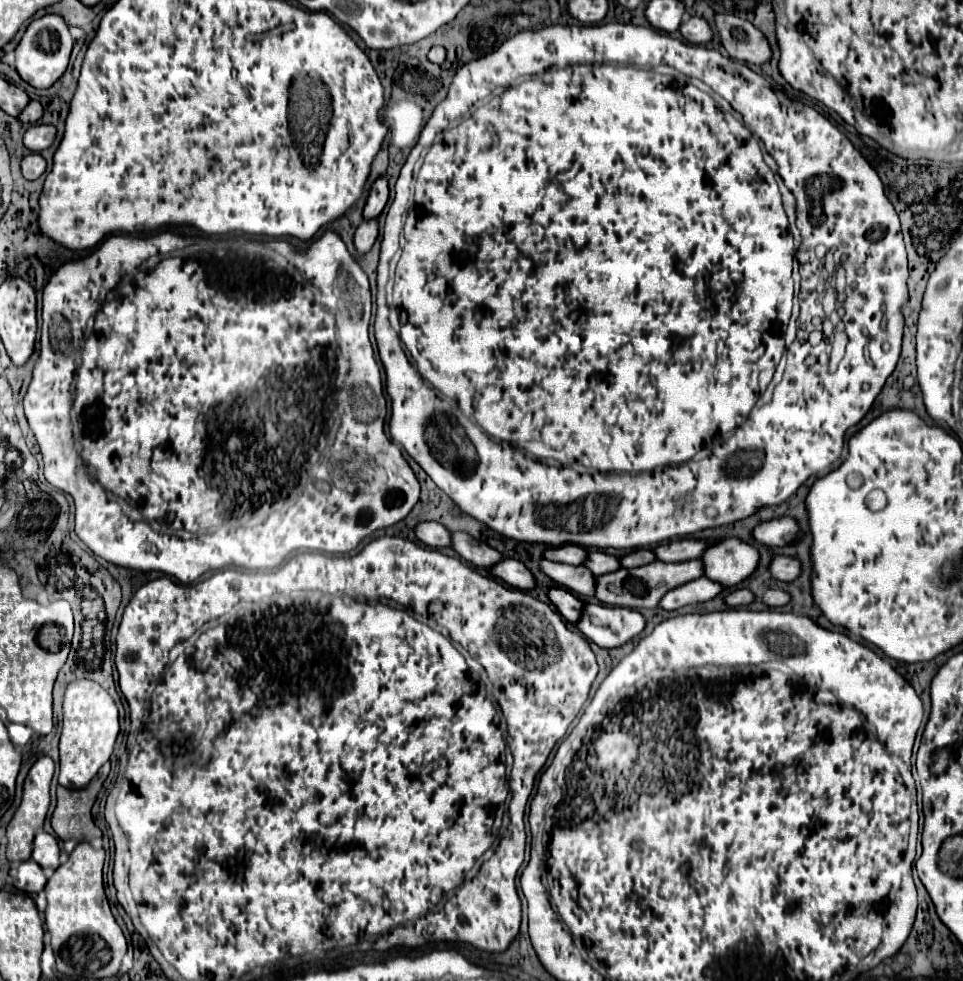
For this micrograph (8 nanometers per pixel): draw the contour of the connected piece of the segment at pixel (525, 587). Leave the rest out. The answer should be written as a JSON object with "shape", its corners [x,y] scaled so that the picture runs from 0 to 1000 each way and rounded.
{"shape":[[[521,570],[517,576],[513,576],[511,586],[515,586],[517,590],[521,590],[523,594],[528,594],[534,600],[542,600],[542,602],[552,602],[557,598],[557,590],[550,584],[548,578],[544,578],[540,572],[536,570]]]}

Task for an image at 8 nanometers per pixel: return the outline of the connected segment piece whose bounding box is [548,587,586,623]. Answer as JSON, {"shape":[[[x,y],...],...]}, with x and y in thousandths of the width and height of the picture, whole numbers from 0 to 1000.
{"shape":[[[573,598],[569,602],[569,609],[571,613],[577,617],[577,621],[582,623],[582,627],[592,633],[592,635],[598,635],[604,627],[604,619],[609,617],[600,607],[592,604],[590,600],[584,600],[584,598]]]}

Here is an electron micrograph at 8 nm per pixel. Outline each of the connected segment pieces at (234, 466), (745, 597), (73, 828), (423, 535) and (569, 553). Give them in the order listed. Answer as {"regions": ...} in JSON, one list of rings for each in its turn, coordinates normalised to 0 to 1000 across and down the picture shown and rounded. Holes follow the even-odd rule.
{"regions":[[[[339,235],[330,246],[326,246],[318,254],[309,254],[301,246],[293,244],[280,244],[280,246],[260,246],[249,240],[237,240],[237,242],[193,242],[185,238],[164,238],[158,242],[137,242],[137,240],[116,240],[112,242],[100,256],[96,256],[87,264],[75,264],[60,272],[56,280],[52,280],[48,293],[46,293],[46,305],[71,305],[73,313],[56,311],[56,323],[46,323],[44,319],[44,344],[42,344],[42,362],[33,378],[33,390],[29,394],[29,401],[24,408],[27,427],[31,431],[31,437],[42,454],[42,462],[45,467],[46,485],[52,492],[72,503],[78,515],[78,538],[81,549],[98,562],[102,568],[110,570],[112,574],[143,580],[143,582],[168,582],[172,586],[183,588],[189,594],[204,592],[210,584],[231,580],[231,578],[251,578],[260,582],[278,582],[291,578],[291,574],[305,562],[334,562],[334,564],[363,564],[368,562],[374,551],[390,543],[393,539],[401,539],[413,531],[417,531],[428,517],[432,515],[432,507],[436,507],[436,492],[432,488],[432,482],[424,474],[424,470],[417,466],[411,452],[407,452],[399,441],[399,427],[401,427],[401,407],[397,401],[397,386],[395,376],[388,366],[386,350],[382,346],[382,331],[384,331],[384,315],[386,315],[386,301],[382,291],[382,280],[372,270],[372,264],[361,256],[355,242],[347,235]],[[324,256],[330,256],[330,260],[339,260],[339,264],[347,264],[343,272],[347,274],[330,274],[330,262],[324,264],[322,270],[318,270],[318,260],[324,260]],[[168,260],[162,272],[154,272],[152,276],[143,278],[143,272],[147,272],[154,262]],[[129,278],[139,278],[139,291],[133,295],[133,299],[118,299],[112,303],[116,295],[125,288]],[[351,301],[361,301],[359,307],[351,307],[351,327],[349,321],[334,311],[334,305],[351,305]],[[87,305],[104,305],[106,309],[87,311]],[[91,323],[98,323],[98,335],[89,339],[89,327]],[[52,325],[52,333],[46,333],[46,329]],[[85,352],[85,372],[81,374],[79,382],[79,401],[75,403],[75,388],[77,388],[77,366],[81,362],[81,356]],[[77,411],[79,421],[79,433],[87,433],[87,454],[83,458],[83,464],[75,458],[75,431],[73,431],[73,417]],[[111,503],[120,505],[123,509],[131,513],[143,513],[143,519],[147,523],[145,531],[137,531],[133,525],[127,523],[127,513],[123,509],[111,509]],[[156,531],[172,535],[177,541],[195,541],[193,547],[183,543],[166,543],[160,541]],[[224,533],[239,533],[243,541],[222,541]]],[[[764,600],[754,609],[754,617],[758,617],[758,619],[779,617],[781,613],[783,613],[783,604],[779,600]]],[[[112,778],[87,804],[60,802],[60,821],[54,831],[54,845],[64,857],[96,857],[106,853],[106,847],[96,837],[96,821],[106,804],[110,788]]],[[[436,533],[432,537],[432,547],[444,556],[444,558],[465,558],[467,556],[467,541],[463,541],[463,537],[459,537],[457,533]]],[[[584,556],[584,558],[573,558],[565,564],[569,572],[577,574],[590,574],[590,576],[604,576],[609,572],[611,560],[600,558],[600,556]]]]}

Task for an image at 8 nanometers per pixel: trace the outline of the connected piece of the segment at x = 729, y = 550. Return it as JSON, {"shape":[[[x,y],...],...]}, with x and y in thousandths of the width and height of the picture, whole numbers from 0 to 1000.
{"shape":[[[758,547],[733,560],[729,572],[733,588],[750,594],[752,598],[760,598],[771,594],[785,582],[789,574],[789,564],[783,556]]]}

